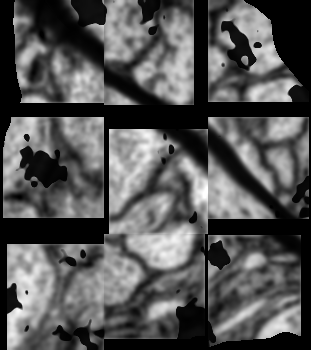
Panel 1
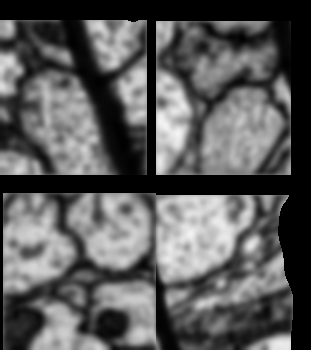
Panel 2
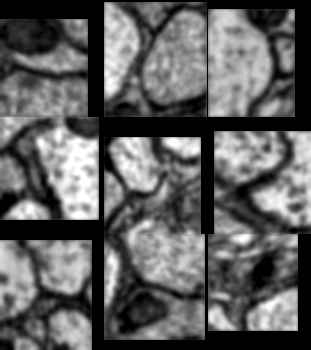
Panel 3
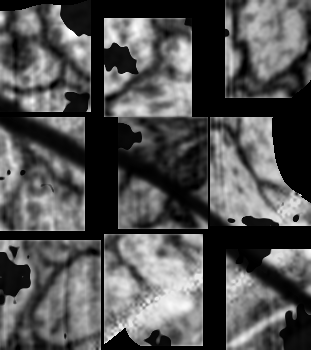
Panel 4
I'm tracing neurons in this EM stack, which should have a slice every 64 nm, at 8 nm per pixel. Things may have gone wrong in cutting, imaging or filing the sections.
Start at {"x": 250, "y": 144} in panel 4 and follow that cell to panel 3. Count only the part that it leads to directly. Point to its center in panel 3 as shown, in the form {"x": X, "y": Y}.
{"x": 73, "y": 348}

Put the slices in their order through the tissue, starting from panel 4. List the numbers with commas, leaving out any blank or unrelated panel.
4, 1, 2, 3

